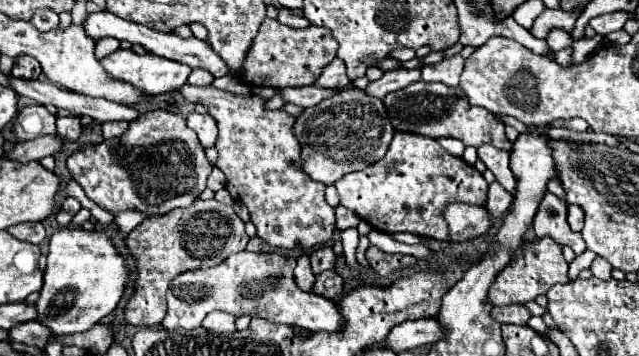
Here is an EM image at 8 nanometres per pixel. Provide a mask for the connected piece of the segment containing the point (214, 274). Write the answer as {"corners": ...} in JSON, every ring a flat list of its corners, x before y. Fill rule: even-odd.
{"corners":[[240,251,212,269,186,271,168,287,168,313,164,317,164,329,196,329,206,313,212,311,224,311,236,317,260,317,270,323,298,325,310,331,344,329,344,317,340,315,336,303,332,299,302,291,294,281,294,267,296,259,282,253]]}

